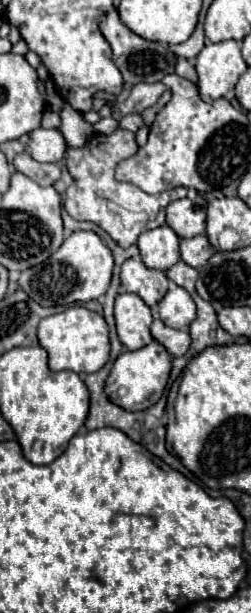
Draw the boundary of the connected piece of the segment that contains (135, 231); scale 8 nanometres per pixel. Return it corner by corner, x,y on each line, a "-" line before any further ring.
117,129
111,135
93,135
83,147
69,147
67,149
67,171
73,177
73,183
65,191
65,209
71,217
81,221
93,221
101,229
109,233
113,241
121,247
131,247
137,243
137,237
143,231
161,227
163,211
171,201
187,197
185,187
175,187
161,195
147,195
139,187
131,183
121,183
115,179
115,167
123,159
129,159
137,153
135,133

